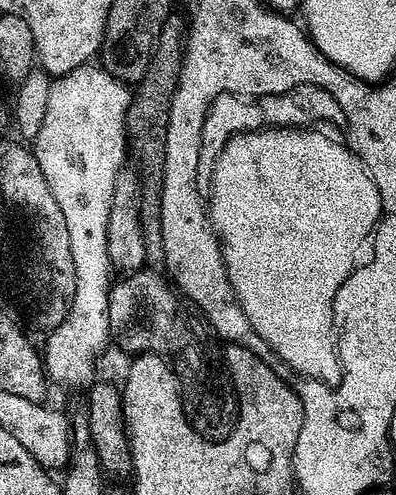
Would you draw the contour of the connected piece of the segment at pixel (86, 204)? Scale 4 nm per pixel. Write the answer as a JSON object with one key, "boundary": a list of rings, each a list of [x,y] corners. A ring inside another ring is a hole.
{"boundary":[[[88,63],[77,67],[73,71],[69,71],[64,77],[56,77],[49,87],[48,103],[45,108],[45,117],[41,122],[40,130],[33,140],[33,152],[37,163],[41,167],[41,171],[45,175],[45,179],[49,183],[49,187],[53,191],[53,199],[57,199],[57,207],[61,207],[61,215],[65,215],[65,227],[69,227],[69,251],[73,251],[73,286],[75,285],[75,294],[69,300],[69,308],[67,316],[63,318],[60,325],[54,326],[50,330],[51,333],[47,337],[47,353],[45,349],[45,373],[52,382],[60,381],[63,385],[83,385],[87,387],[96,380],[95,360],[106,350],[109,345],[109,291],[111,290],[113,280],[113,270],[111,265],[111,256],[107,254],[107,216],[109,215],[109,203],[113,196],[113,183],[117,179],[119,170],[124,168],[125,155],[119,151],[110,153],[107,149],[122,149],[125,145],[125,118],[127,115],[127,106],[130,105],[132,94],[129,92],[128,86],[124,82],[118,81],[114,75],[108,73],[106,69],[95,63]]]}

